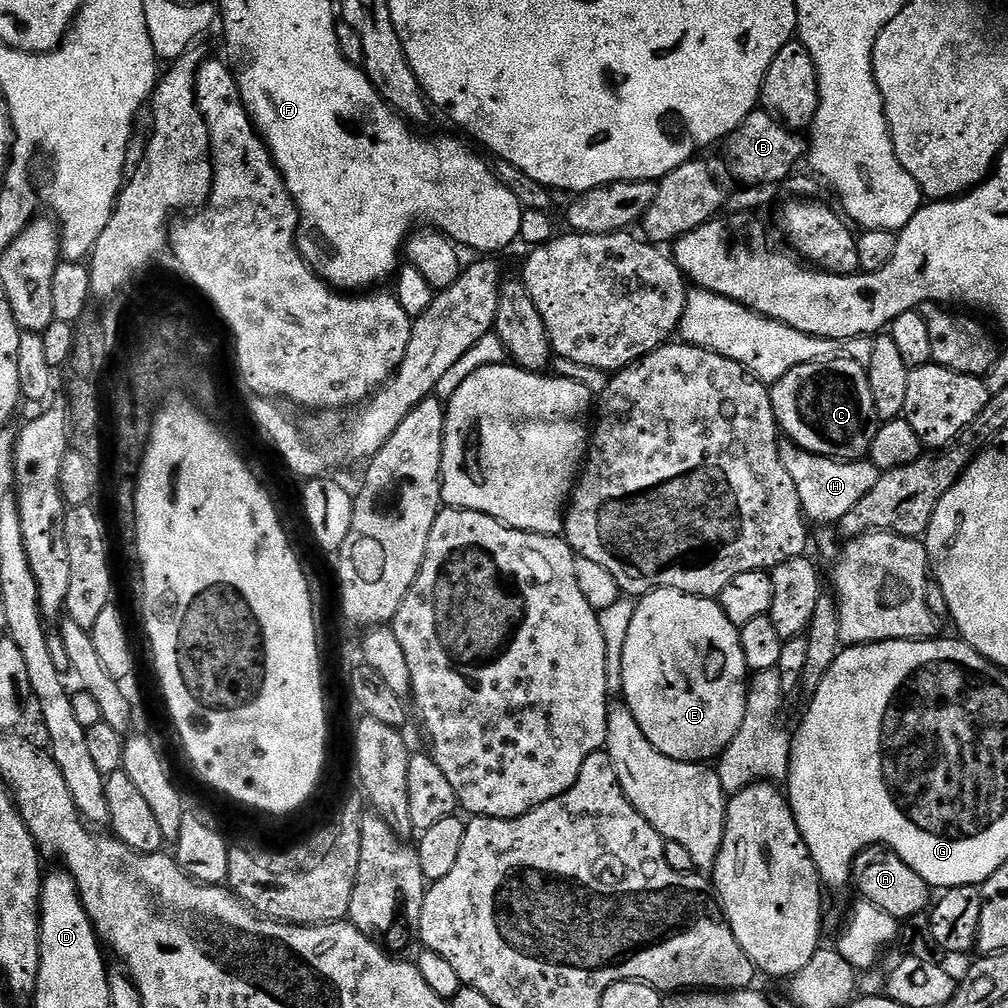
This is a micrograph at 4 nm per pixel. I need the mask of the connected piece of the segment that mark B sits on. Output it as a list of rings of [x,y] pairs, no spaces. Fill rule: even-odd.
[[[767,110],[752,112],[728,137],[726,147],[732,168],[741,185],[750,188],[783,185],[797,171],[796,163],[806,156],[806,140],[799,131],[787,128]]]

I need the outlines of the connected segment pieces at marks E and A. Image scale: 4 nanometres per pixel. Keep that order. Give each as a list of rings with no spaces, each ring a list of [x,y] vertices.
[[[659,588],[639,597],[634,622],[630,622],[630,634],[626,634],[626,650],[622,650],[622,700],[654,750],[678,762],[715,761],[728,749],[742,726],[749,679],[740,630],[726,618],[715,599],[688,596],[673,588]]]
[[[887,846],[863,848],[857,854],[852,864],[851,883],[856,884],[863,899],[892,915],[899,922],[907,922],[912,916],[927,913],[934,896],[930,885],[897,852]]]

